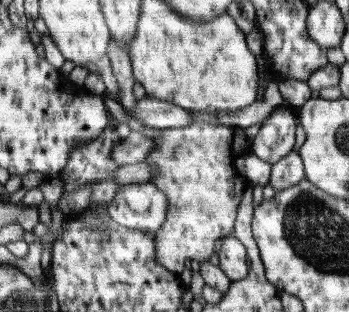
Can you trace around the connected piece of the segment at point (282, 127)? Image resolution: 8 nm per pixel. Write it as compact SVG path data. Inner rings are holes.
M289 106L274 109L260 124L253 140L253 153L274 164L293 151L298 115Z

